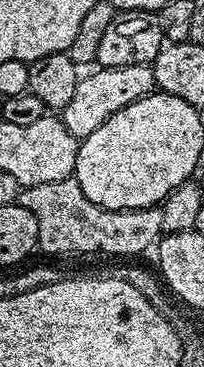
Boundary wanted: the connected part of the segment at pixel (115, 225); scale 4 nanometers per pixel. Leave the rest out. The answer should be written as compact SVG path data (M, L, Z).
M74 176L28 186L18 195L17 202L33 212L39 229L38 249L47 254L139 254L151 238L147 231L148 211L101 208L81 192L81 184Z

